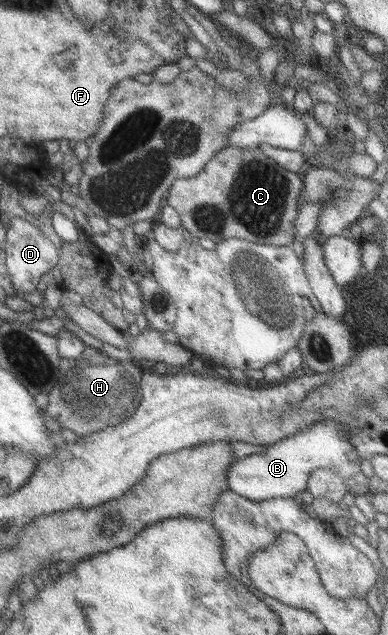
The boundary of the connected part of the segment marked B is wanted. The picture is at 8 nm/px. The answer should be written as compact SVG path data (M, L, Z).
M321 420L309 425L275 444L265 446L259 453L231 461L225 471L227 490L250 500L261 502L276 498L293 498L297 492L305 495L309 473L315 469L325 468L339 475L347 487L347 492L364 495L368 492L369 480L359 468L361 458L353 450L345 432L331 420Z

